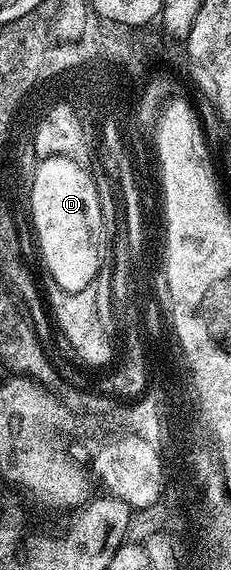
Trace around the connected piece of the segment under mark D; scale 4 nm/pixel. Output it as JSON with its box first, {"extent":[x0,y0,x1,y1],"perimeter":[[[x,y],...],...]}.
{"extent":[28,157,104,293],"perimeter":[[[67,157],[41,161],[32,179],[28,217],[41,264],[50,272],[49,280],[55,281],[64,293],[82,292],[98,280],[104,258],[102,215],[96,183],[88,169]]]}

